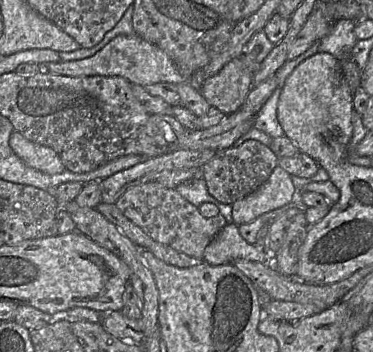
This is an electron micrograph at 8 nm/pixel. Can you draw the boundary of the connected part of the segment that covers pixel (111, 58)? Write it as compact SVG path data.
M118 35L93 56L72 61L60 61L42 65L44 71L58 75L78 76L120 76L132 84L146 85L167 82L179 84L189 82L193 73L183 70L159 47L136 36Z

